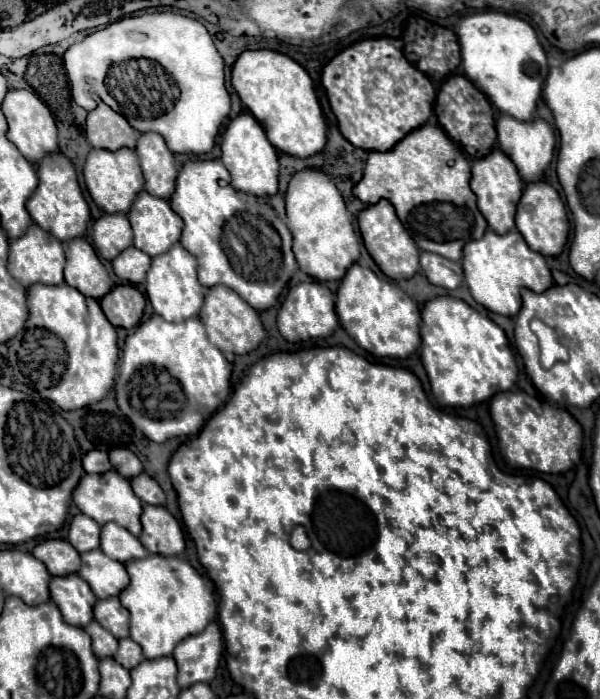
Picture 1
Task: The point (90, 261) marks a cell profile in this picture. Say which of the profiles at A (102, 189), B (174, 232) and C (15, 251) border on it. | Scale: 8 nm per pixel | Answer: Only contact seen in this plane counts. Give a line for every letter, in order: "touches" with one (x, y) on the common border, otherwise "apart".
A: apart
B: apart
C: touches (65, 262)

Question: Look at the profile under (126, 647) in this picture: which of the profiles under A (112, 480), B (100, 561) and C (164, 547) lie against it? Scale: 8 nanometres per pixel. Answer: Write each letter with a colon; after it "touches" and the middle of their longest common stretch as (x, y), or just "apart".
A: apart
B: apart
C: apart

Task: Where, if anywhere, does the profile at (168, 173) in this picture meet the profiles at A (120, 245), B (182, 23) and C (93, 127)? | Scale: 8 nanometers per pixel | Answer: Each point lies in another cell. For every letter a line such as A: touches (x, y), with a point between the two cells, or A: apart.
A: apart
B: touches (162, 138)
C: touches (136, 141)

